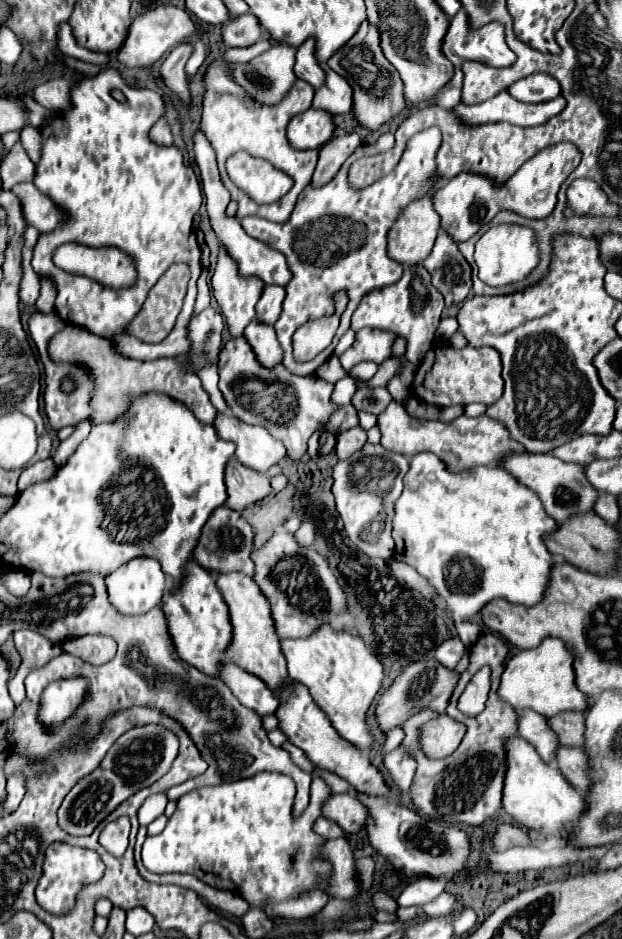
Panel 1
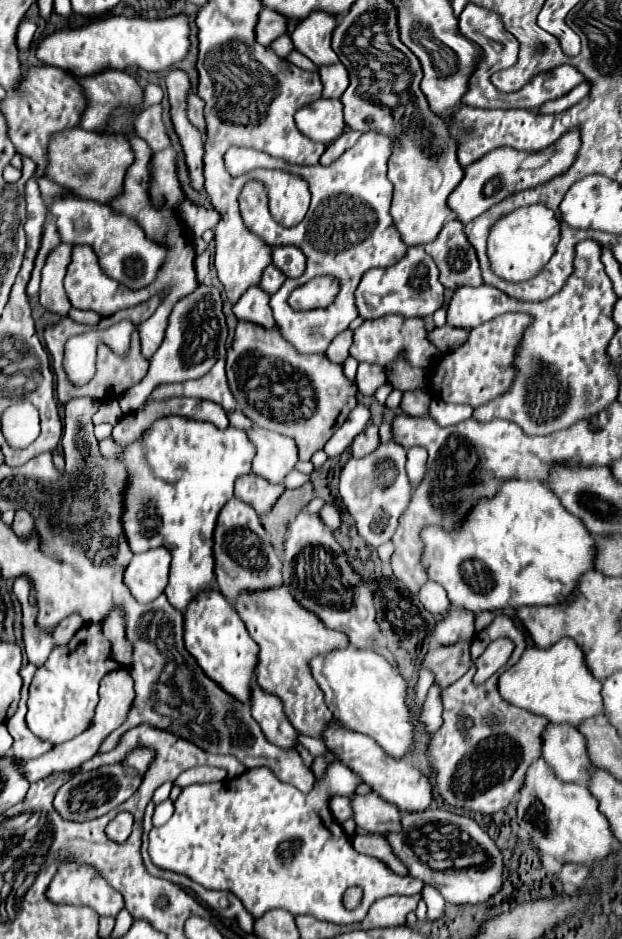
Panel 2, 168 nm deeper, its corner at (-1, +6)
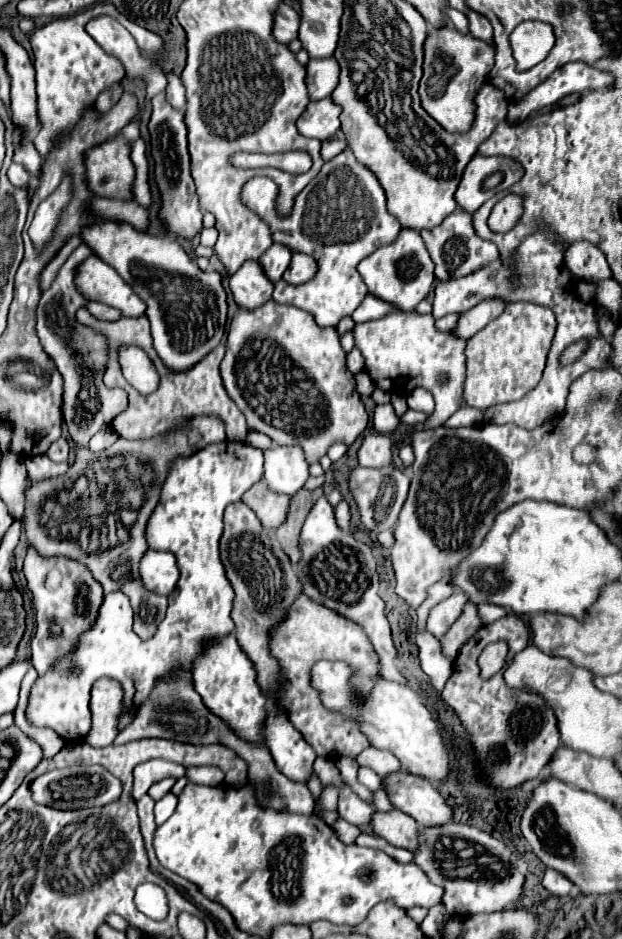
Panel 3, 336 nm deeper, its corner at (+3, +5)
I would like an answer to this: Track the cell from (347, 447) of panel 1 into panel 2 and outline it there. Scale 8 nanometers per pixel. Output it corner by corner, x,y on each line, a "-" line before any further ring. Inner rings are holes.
368,425
362,433
358,433
350,445
350,451
352,451
352,457
364,457
368,455
370,451
376,449
376,445
380,443
378,439
378,427
376,425

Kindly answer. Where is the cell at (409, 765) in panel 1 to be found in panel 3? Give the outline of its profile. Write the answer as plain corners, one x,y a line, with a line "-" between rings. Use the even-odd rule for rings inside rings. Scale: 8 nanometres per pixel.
428,630
416,634
416,646
422,670
430,676
432,686
440,692
452,674
452,660
446,660
438,638
432,636

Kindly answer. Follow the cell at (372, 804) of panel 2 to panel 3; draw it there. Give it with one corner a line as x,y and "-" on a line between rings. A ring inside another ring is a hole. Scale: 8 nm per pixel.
400,810
392,812
374,812
372,816
372,828
378,836
388,840
392,846
406,848
414,852
418,848
418,830
414,818
402,814

